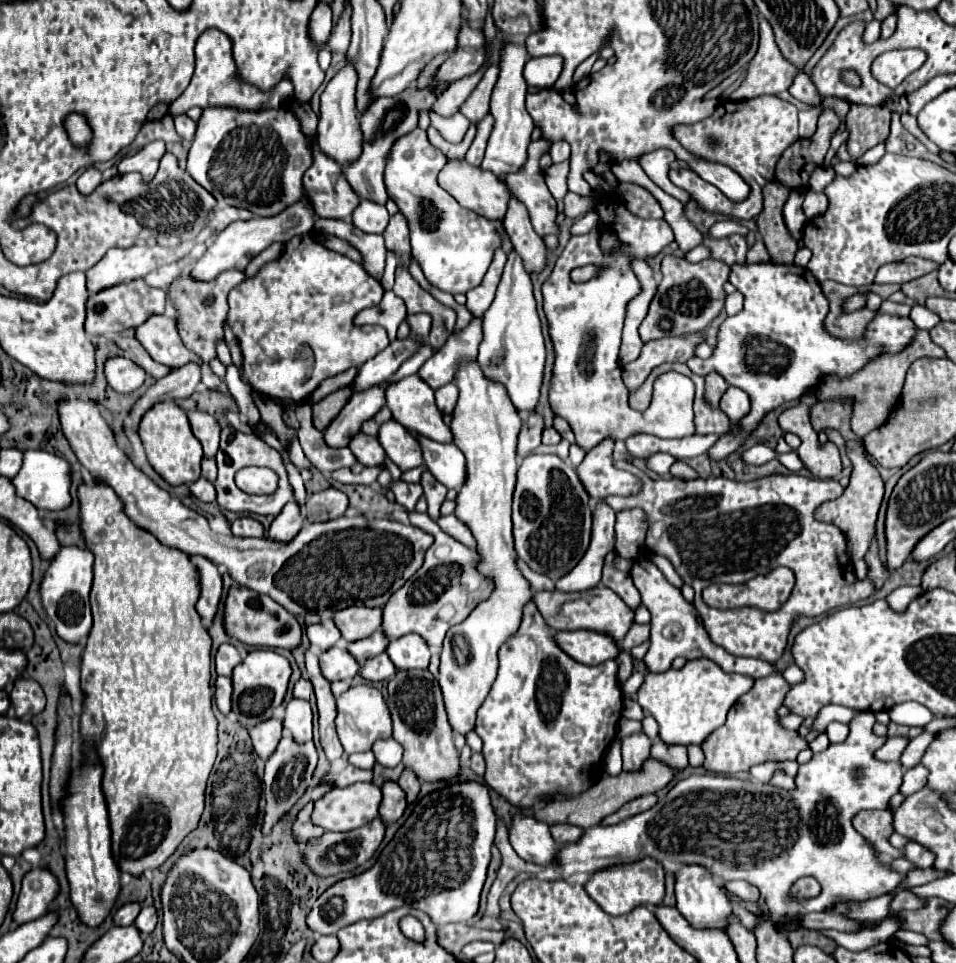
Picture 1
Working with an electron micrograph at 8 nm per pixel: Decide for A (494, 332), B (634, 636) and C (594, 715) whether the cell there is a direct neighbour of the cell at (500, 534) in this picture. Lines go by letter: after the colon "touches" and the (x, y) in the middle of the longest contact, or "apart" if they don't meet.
A: touches (499, 382)
B: apart
C: touches (519, 625)

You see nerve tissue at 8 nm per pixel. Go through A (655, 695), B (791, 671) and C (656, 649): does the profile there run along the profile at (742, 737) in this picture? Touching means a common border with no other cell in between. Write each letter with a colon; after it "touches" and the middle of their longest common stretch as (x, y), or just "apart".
A: touches (727, 713)
B: touches (784, 679)
C: touches (764, 676)

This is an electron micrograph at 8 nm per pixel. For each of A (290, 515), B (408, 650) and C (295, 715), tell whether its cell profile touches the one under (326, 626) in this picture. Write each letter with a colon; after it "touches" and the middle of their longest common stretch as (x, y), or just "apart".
A: apart
B: apart
C: apart

